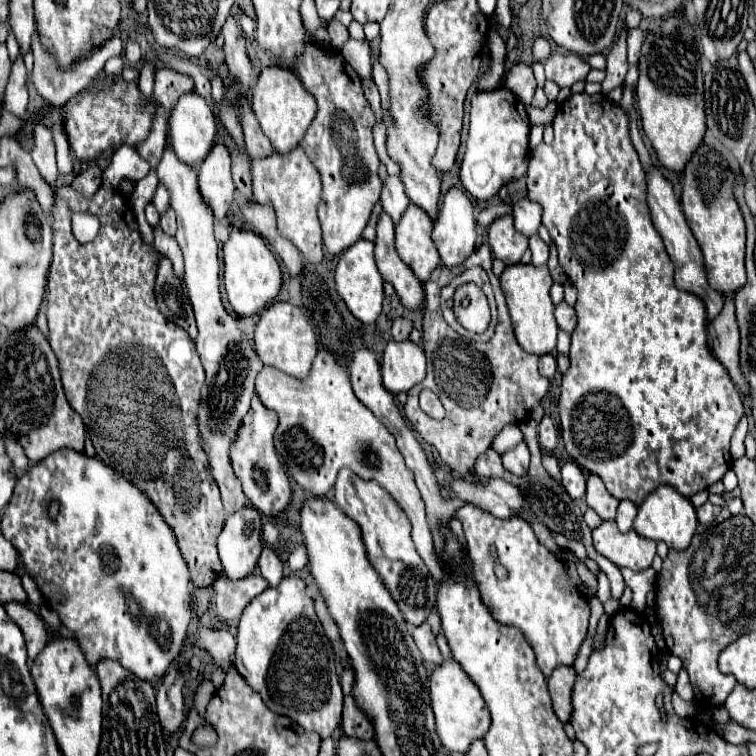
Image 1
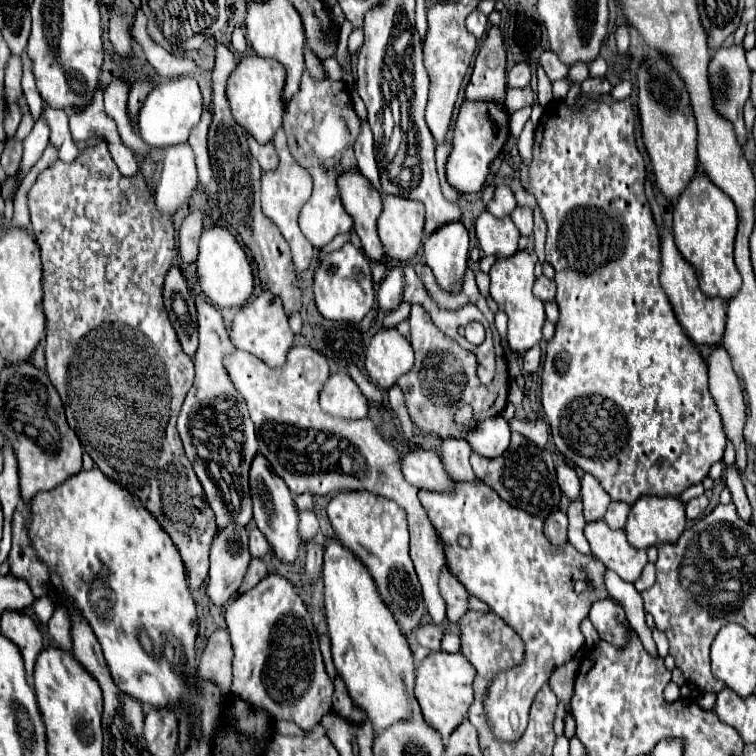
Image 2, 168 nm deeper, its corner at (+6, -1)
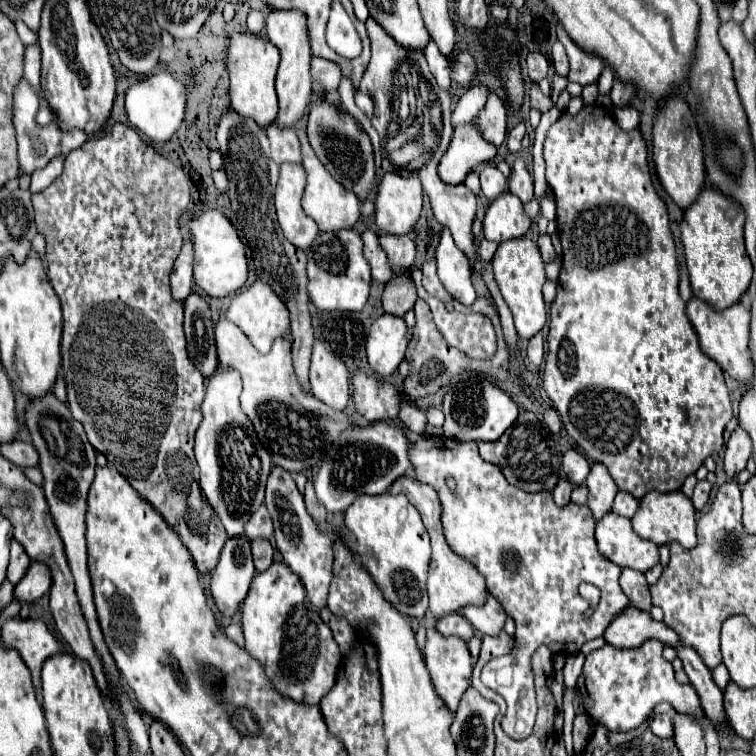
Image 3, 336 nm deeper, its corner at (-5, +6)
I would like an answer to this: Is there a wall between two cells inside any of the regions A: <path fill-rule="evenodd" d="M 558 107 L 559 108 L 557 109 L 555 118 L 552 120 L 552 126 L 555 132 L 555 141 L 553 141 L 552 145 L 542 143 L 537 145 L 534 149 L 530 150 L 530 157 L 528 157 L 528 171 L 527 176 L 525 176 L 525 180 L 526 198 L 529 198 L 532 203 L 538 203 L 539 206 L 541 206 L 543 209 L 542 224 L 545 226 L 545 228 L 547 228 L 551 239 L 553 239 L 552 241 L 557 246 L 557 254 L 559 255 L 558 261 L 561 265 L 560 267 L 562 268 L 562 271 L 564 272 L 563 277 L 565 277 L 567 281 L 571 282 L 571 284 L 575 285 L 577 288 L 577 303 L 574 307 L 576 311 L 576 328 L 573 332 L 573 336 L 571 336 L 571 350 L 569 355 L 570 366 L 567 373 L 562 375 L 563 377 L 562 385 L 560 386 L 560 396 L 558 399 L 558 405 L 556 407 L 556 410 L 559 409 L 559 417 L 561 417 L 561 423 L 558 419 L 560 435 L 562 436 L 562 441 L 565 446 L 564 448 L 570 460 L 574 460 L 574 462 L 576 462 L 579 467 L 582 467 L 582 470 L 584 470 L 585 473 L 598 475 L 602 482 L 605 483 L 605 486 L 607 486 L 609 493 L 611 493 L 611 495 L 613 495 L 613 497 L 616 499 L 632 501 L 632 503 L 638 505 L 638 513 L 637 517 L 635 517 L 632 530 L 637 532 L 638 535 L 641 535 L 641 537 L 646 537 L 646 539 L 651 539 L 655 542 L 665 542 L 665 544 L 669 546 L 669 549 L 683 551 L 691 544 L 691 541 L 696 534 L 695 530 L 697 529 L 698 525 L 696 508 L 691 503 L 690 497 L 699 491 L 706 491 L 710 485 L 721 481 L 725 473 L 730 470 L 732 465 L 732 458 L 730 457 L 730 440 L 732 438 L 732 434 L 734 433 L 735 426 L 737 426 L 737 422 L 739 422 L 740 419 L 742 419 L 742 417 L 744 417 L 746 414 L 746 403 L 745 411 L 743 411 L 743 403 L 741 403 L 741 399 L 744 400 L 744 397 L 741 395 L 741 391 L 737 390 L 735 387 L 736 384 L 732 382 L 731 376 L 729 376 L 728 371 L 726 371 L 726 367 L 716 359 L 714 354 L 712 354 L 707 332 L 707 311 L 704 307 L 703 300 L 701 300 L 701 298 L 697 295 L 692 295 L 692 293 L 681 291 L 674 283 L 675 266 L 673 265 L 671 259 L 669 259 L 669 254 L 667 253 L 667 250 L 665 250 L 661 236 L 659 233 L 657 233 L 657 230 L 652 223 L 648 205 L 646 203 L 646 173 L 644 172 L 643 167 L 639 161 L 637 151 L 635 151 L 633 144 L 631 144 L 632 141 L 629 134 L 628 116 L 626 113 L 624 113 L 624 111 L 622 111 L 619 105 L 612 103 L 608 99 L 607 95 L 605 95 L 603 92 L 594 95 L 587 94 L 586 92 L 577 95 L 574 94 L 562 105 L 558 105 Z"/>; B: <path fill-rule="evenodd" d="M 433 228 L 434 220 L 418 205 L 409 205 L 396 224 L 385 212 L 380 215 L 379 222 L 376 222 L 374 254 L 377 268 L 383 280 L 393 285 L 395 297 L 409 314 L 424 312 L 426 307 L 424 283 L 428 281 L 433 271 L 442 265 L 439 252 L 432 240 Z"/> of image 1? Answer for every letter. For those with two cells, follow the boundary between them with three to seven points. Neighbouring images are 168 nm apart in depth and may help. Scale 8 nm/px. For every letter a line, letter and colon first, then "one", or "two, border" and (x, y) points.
A: two, border (689, 498), (671, 485), (660, 485), (638, 506)
B: two, border (396, 224), (394, 226), (395, 250), (401, 260), (423, 284)

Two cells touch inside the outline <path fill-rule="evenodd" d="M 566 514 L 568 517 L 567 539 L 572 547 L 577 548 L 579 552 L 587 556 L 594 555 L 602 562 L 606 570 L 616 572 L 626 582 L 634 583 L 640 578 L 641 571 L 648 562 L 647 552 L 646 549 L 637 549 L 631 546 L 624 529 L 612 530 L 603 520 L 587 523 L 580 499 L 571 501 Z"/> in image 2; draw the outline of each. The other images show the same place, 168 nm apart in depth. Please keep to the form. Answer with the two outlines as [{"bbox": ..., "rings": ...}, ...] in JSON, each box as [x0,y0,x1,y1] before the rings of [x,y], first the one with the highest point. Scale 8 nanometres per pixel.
[{"bbox":[567,499,592,556],"rings":[[[575,499],[569,504],[567,510],[568,525],[567,539],[572,547],[577,548],[582,554],[592,556],[589,541],[584,535],[585,526],[588,524],[583,515],[583,505],[580,499]]]},{"bbox":[584,520,648,583],"rings":[[[603,520],[589,522],[584,535],[591,553],[608,571],[616,572],[622,580],[634,583],[648,562],[646,549],[637,549],[627,540],[624,529],[612,530]]]}]

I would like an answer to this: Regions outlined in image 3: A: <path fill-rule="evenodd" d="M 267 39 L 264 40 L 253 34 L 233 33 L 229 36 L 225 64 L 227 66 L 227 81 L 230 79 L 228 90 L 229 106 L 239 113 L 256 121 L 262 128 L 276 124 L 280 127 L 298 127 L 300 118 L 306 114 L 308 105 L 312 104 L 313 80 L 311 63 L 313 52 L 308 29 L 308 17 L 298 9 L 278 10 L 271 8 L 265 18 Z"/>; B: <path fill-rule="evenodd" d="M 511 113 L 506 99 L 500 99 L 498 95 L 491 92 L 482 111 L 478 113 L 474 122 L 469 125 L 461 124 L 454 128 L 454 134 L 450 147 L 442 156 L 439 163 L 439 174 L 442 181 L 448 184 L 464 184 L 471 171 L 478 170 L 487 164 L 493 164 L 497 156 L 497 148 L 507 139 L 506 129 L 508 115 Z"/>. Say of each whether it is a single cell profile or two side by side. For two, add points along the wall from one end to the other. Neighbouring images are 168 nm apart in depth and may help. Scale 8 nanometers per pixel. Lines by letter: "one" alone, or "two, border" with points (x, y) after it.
A: two, border (266, 39), (279, 51), (280, 56), (275, 74), (275, 93), (278, 102), (275, 123)
B: two, border (474, 122), (477, 124), (478, 130), (496, 148)

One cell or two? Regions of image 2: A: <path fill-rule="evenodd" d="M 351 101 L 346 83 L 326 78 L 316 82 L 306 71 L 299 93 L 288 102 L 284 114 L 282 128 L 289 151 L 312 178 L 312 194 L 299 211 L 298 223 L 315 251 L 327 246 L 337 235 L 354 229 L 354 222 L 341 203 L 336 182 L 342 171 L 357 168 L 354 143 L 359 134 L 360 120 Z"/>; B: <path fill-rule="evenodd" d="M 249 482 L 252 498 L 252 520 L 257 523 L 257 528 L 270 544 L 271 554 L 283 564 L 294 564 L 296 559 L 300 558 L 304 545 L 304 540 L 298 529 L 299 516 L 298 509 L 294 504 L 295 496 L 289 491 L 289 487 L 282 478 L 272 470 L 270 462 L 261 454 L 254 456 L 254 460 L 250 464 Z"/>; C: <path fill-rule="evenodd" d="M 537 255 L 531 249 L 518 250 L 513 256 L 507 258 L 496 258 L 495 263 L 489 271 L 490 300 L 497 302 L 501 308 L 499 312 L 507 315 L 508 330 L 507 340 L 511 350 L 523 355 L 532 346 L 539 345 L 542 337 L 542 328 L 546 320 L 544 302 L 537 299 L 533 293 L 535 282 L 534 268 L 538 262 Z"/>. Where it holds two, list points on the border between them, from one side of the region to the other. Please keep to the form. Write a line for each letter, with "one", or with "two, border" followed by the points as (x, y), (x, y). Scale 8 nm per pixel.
A: one
B: one
C: one

